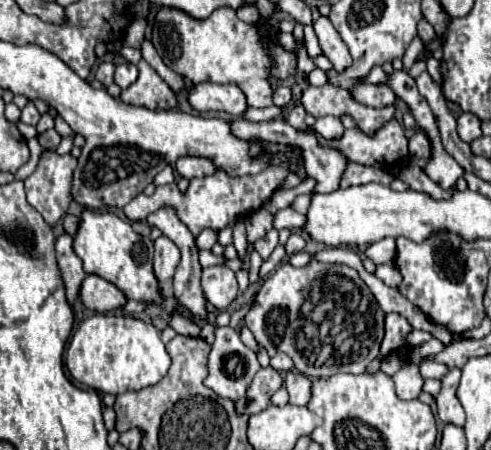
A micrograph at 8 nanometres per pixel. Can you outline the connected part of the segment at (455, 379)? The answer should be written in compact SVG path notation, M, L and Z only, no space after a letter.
M452 368L444 378L442 378L442 390L436 396L438 404L438 416L442 422L452 422L456 426L464 426L464 408L460 400L456 398L456 388L460 384L460 368Z

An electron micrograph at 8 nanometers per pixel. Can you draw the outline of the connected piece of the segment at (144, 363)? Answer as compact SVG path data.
M96 314L86 318L74 332L66 350L66 366L78 382L102 394L118 396L160 382L170 368L170 356L160 340L160 330L152 324L132 316Z

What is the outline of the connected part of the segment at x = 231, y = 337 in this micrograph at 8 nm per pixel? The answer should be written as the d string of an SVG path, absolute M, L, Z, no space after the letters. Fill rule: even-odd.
M230 326L216 328L216 340L208 358L208 378L204 380L204 384L222 398L238 400L246 394L246 388L250 386L258 370L260 364L254 350L240 342L238 332ZM234 362L240 362L244 366L244 374L238 378L232 370Z

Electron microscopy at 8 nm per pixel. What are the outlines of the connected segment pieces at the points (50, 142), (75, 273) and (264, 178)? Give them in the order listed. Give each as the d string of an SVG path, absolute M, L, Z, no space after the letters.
M46 130L46 132L42 132L38 136L38 142L42 144L42 148L58 148L60 140L62 138L60 138L60 134L56 130Z
M64 234L56 240L56 256L58 256L58 268L62 272L62 280L66 284L66 300L72 306L78 298L82 280L86 278L82 270L82 260L72 250L72 236Z
M282 166L264 168L260 174L254 174L254 176L230 176L228 172L218 170L212 176L190 180L190 186L184 194L180 194L176 182L166 184L166 186L158 186L152 196L140 194L124 208L124 214L132 222L134 220L146 222L146 216L150 212L154 212L162 206L172 206L172 208L176 208L180 220L190 228L190 232L194 236L198 236L204 228L212 228L212 230L220 232L236 218L246 218L250 214L254 214L256 210L260 210L264 206L264 202L274 194L274 190L278 190L282 186L282 182L286 180L288 174L290 172L286 172L286 168L282 168Z

